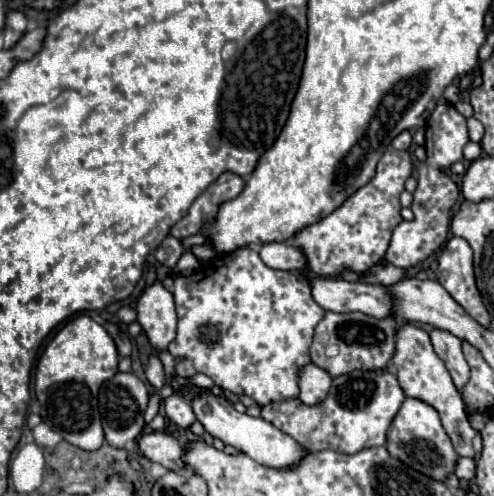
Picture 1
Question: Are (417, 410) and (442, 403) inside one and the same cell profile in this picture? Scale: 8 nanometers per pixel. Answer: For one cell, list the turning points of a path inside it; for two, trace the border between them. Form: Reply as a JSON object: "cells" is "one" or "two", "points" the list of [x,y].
{"cells":"two","points":[[407,397],[417,398],[432,406],[440,415],[442,426],[452,442]]}

